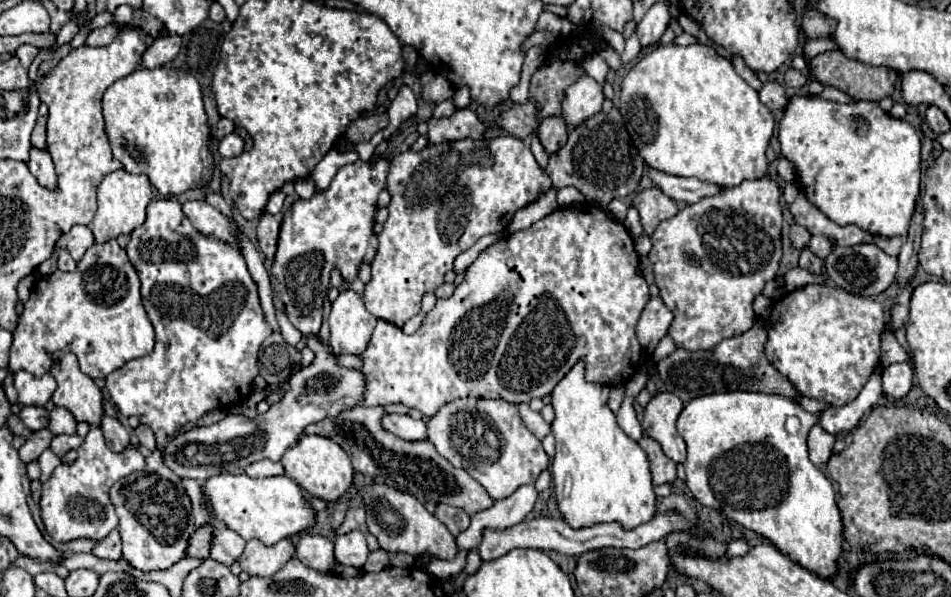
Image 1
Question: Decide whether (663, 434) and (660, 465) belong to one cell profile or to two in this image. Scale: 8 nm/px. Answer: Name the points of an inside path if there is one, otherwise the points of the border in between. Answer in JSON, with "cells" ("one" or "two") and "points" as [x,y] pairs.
{"cells":"two","points":[[644,434],[657,441],[665,455],[669,456],[669,459],[672,459],[676,464]]}

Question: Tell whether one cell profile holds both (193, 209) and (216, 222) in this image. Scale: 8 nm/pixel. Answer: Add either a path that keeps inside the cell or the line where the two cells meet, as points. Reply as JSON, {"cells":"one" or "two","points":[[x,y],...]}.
{"cells":"one","points":[[204,221]]}

